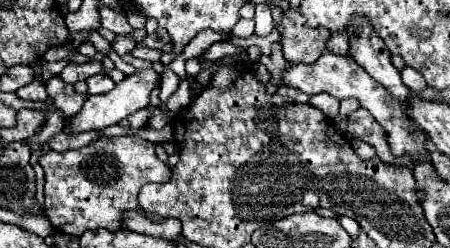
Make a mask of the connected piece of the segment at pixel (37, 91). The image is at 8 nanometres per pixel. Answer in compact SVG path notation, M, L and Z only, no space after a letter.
M34 79L32 83L28 83L26 87L20 87L16 91L16 95L20 99L24 99L24 101L42 101L42 103L48 101L48 93L46 93L42 81L38 81L38 79Z

